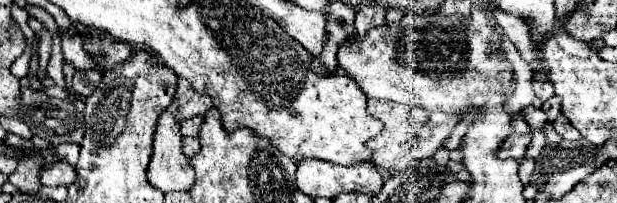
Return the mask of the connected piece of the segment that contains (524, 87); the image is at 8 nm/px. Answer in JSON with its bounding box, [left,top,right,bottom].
[501,35,535,135]

